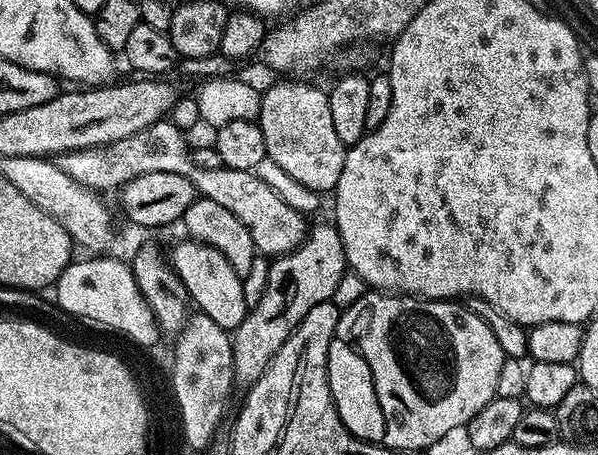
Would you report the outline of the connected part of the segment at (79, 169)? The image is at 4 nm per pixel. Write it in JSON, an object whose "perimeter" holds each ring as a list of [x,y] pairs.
{"perimeter":[[[161,118],[149,125],[149,129],[133,133],[133,137],[121,137],[121,141],[100,147],[66,152],[62,156],[61,166],[69,177],[73,177],[73,181],[100,193],[122,189],[129,181],[133,181],[133,177],[141,177],[145,173],[181,173],[181,177],[190,181],[202,198],[217,201],[217,205],[229,209],[229,213],[233,213],[233,217],[237,217],[237,221],[249,229],[249,237],[253,237],[253,245],[260,256],[288,255],[303,244],[309,223],[301,212],[285,205],[281,197],[265,181],[261,181],[254,171],[238,171],[224,166],[201,169],[195,164],[192,148],[187,148],[187,139],[183,135],[186,134],[176,123]]]}

